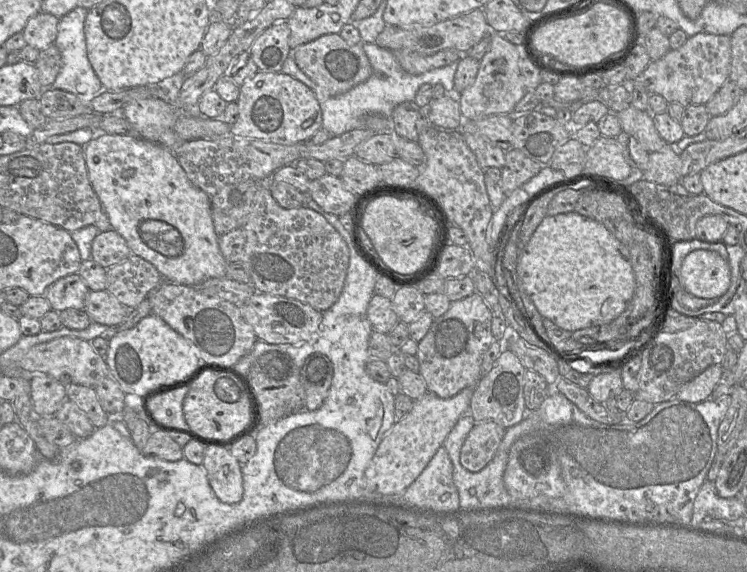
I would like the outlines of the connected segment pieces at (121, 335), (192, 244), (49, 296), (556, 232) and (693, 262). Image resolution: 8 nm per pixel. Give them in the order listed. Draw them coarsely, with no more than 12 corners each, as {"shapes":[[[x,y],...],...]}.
{"shapes":[[[150,314],[114,329],[105,361],[125,394],[180,381],[201,360]],[[84,145],[111,227],[165,281],[225,278],[211,197],[170,149]],[[74,273],[50,285],[51,309],[82,310],[89,291]],[[575,211],[518,257],[520,295],[570,332],[612,322],[635,290],[628,249]],[[715,250],[690,252],[671,288],[699,298],[720,298],[729,289],[728,259]]]}

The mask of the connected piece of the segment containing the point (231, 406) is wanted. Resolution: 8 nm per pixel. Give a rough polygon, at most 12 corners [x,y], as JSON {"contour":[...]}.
{"contour":[[206,371],[183,402],[189,433],[220,440],[250,421],[248,394]]}

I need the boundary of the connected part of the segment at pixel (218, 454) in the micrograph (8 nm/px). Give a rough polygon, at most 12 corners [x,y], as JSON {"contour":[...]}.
{"contour":[[205,446],[202,467],[216,497],[243,498],[242,465],[228,449]]}

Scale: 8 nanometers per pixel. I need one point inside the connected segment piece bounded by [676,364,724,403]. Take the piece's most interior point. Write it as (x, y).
(700, 388)

